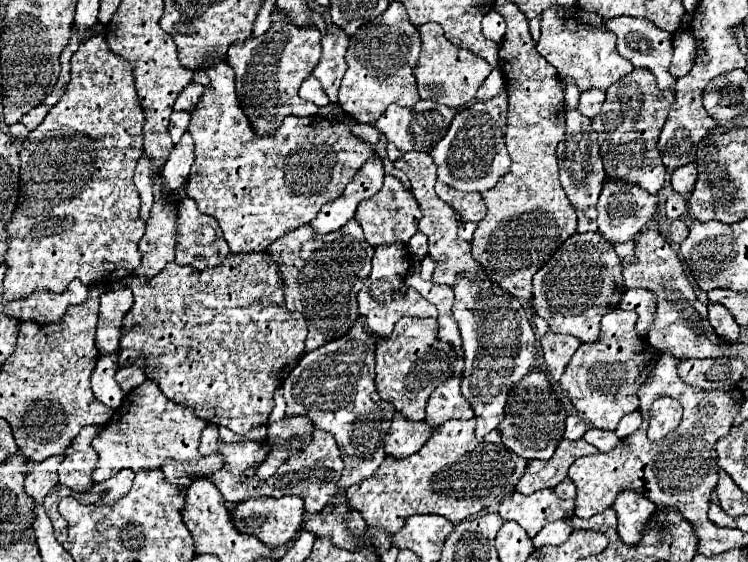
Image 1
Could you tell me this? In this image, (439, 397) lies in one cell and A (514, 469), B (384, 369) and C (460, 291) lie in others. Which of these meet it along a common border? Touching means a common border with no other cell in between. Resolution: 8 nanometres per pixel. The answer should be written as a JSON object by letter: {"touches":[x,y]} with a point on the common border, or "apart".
{"A":{"touches":[455,418]},"B":{"touches":[431,393]},"C":{"touches":[465,398]}}

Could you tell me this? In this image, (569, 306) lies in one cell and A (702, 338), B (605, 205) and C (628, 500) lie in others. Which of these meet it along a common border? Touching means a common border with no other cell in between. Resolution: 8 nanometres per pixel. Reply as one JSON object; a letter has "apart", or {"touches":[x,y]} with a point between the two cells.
{"A":{"touches":[622,275]},"B":{"touches":[605,238]},"C":"apart"}

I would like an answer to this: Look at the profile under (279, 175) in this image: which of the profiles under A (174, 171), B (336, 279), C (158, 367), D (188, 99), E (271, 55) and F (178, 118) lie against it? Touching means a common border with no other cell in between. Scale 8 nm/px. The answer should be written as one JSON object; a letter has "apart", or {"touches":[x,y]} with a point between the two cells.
{"A":{"touches":[194,157]},"B":{"touches":[285,234]},"C":{"touches":[248,251]},"D":{"touches":[198,99]},"E":{"touches":[247,114]},"F":{"touches":[188,121]}}

